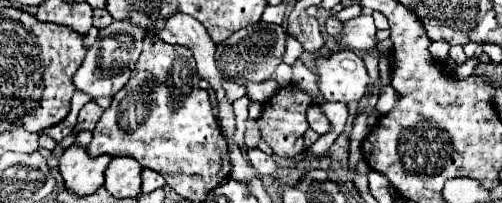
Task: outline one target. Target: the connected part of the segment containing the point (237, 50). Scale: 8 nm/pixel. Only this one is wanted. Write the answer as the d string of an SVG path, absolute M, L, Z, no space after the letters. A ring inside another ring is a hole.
M255 22L251 26L245 26L243 30L237 30L217 46L217 54L215 54L217 66L221 74L225 74L225 78L241 86L247 86L249 82L263 82L271 78L275 68L283 62L285 40L287 40L287 32L283 26Z

